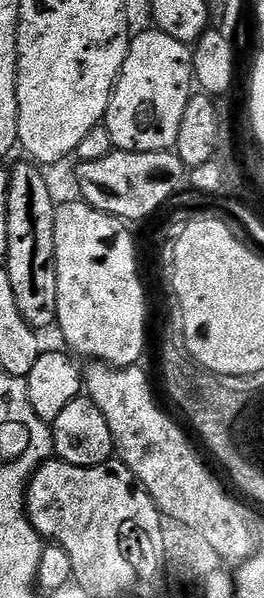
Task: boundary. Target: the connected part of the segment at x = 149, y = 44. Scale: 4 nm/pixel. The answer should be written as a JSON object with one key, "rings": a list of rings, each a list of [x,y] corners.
{"rings":[[[149,27],[137,37],[135,34],[129,40],[126,63],[122,63],[120,77],[112,88],[112,98],[102,122],[110,131],[110,139],[114,139],[116,149],[125,153],[172,149],[178,139],[178,127],[182,127],[182,115],[186,115],[186,103],[194,93],[193,85],[192,49],[189,46],[155,27]]]}

